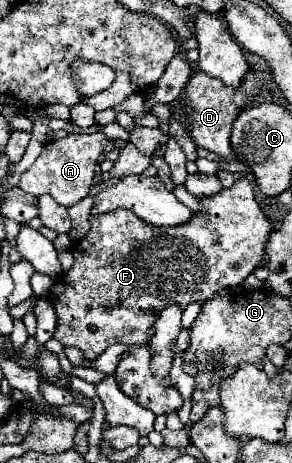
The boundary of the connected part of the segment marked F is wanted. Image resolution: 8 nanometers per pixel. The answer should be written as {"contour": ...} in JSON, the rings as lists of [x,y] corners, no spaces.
{"contour":[[[239,178],[231,188],[223,188],[215,196],[201,198],[199,204],[201,210],[193,212],[189,222],[173,228],[151,226],[131,210],[113,210],[91,216],[91,230],[83,240],[71,246],[75,262],[71,270],[59,278],[57,286],[61,286],[61,290],[49,290],[49,300],[57,314],[53,338],[63,346],[79,348],[83,360],[89,362],[97,360],[113,344],[145,344],[159,312],[171,302],[187,302],[179,304],[181,308],[197,300],[207,302],[221,288],[239,286],[259,264],[265,264],[265,246],[267,236],[271,234],[271,222],[259,208],[251,182]]]}

